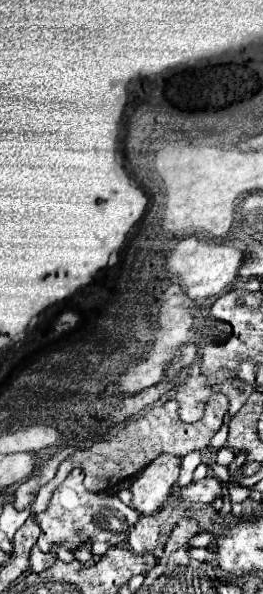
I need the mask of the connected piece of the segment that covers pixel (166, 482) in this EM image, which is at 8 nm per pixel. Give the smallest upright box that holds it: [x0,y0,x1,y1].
[131,454,181,514]

